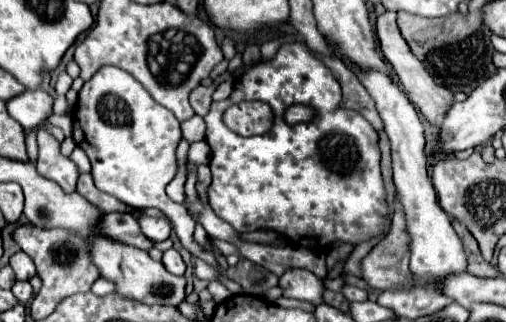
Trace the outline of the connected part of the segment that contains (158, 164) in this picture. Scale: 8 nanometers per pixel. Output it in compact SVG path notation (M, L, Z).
M102 67L78 93L78 105L74 111L74 141L92 161L92 177L96 187L134 209L160 209L174 225L182 245L194 257L200 257L212 265L218 271L218 281L238 295L242 293L242 287L222 275L212 249L196 243L194 219L190 217L186 205L174 203L164 191L164 187L176 175L176 147L180 139L182 135L178 119L166 107L158 105L134 77L118 67Z

